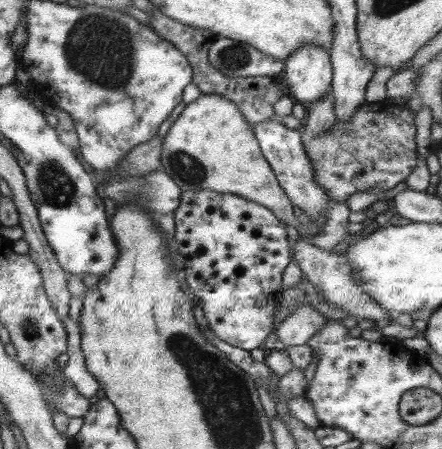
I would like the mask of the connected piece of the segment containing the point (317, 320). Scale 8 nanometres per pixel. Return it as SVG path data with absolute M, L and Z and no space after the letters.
M306 303L299 305L295 311L286 315L274 328L274 334L285 347L303 345L316 329L329 320L331 319L325 319L313 306Z

